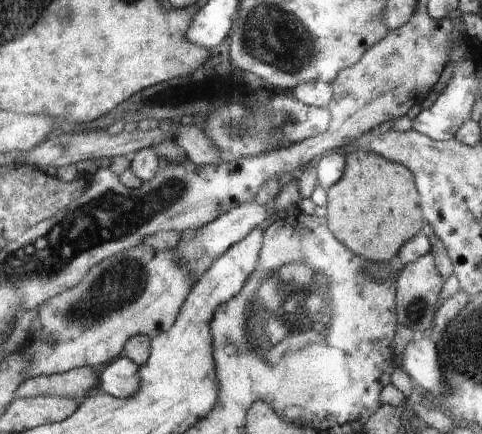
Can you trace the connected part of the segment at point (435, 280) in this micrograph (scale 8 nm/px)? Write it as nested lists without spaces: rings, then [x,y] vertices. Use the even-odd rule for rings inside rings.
[[[428,251],[416,262],[404,266],[398,278],[394,281],[397,287],[395,301],[397,302],[398,322],[404,324],[416,334],[428,333],[428,328],[432,326],[432,318],[435,318],[434,314],[437,314],[436,310],[439,309],[438,294],[444,286],[444,280],[440,276],[440,272],[436,270],[432,253]]]

